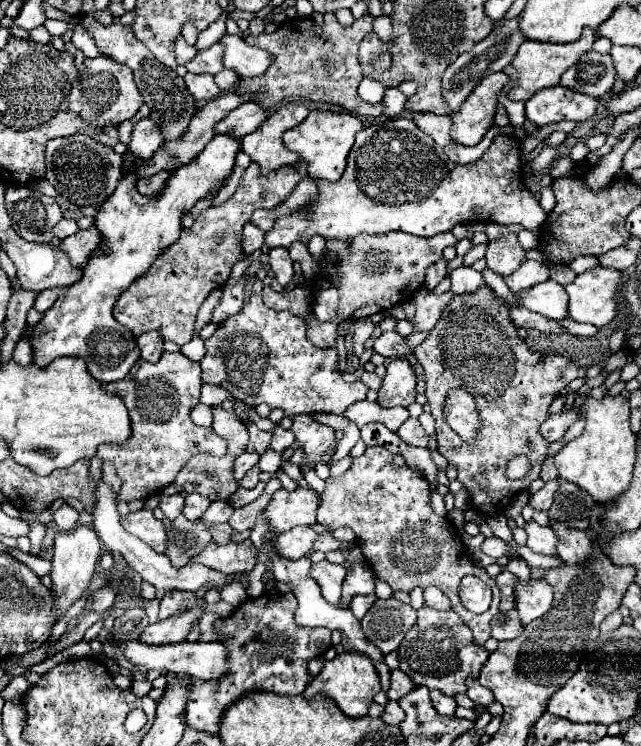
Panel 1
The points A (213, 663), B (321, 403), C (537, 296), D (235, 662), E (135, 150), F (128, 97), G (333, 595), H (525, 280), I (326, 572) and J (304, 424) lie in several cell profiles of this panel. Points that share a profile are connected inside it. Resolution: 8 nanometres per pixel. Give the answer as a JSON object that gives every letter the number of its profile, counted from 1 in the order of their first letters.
{"A":1,"B":2,"C":3,"D":4,"E":5,"F":6,"G":7,"H":8,"I":7,"J":9}

